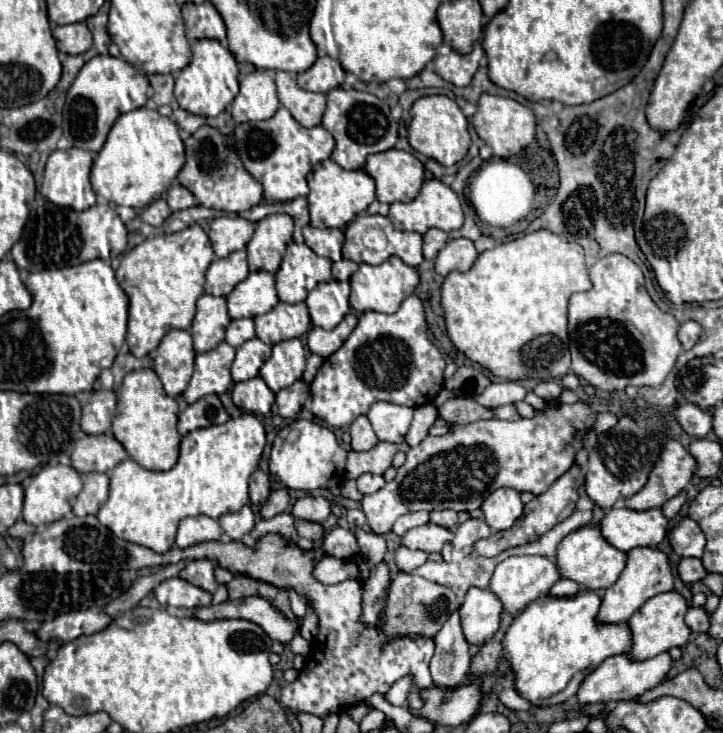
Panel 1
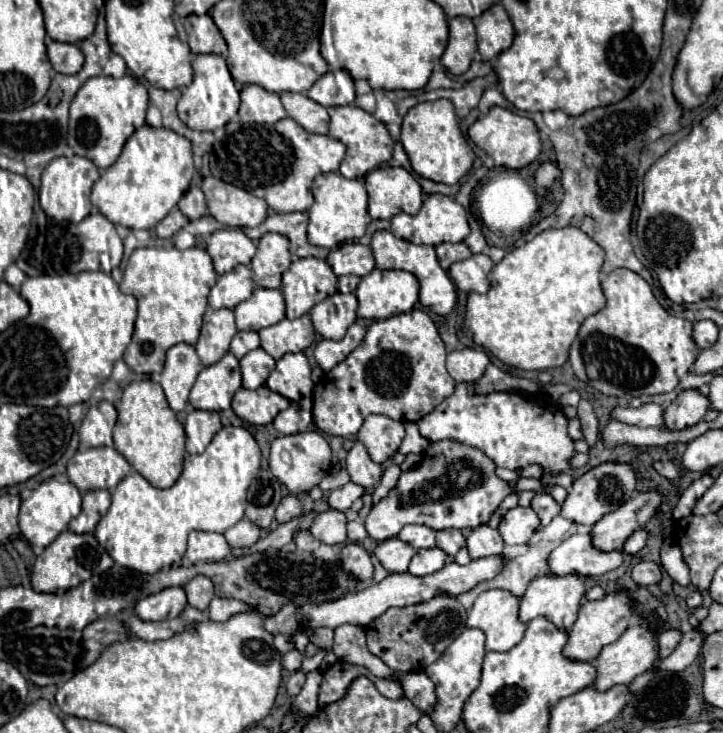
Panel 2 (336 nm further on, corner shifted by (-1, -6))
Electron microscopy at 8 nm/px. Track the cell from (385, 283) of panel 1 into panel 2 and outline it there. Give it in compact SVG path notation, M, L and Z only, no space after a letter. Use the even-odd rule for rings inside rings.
M379 270L361 278L357 290L357 316L365 320L383 320L413 310L419 300L419 282L411 272Z

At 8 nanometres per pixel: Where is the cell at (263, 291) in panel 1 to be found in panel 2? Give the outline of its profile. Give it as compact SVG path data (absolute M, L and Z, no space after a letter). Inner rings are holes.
M255 288L253 296L235 308L235 322L239 330L259 332L285 318L285 298L281 290Z

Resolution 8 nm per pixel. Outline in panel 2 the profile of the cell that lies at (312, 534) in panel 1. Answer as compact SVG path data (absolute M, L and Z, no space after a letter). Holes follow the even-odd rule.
M297 532L297 536L295 536L295 546L299 548L299 550L309 550L309 548L313 548L313 542L315 542L315 538L313 538L313 534L311 532Z

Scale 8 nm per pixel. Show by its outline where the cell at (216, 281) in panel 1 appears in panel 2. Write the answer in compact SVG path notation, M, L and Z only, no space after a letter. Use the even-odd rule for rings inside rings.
M237 266L231 272L219 276L217 284L211 288L209 294L209 306L211 308L235 308L239 302L247 300L253 290L253 272L249 266Z

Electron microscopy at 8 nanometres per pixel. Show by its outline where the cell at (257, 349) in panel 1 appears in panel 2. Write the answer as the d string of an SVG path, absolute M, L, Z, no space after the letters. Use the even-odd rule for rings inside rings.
M255 348L245 358L241 358L241 372L243 372L243 388L259 388L265 384L269 374L275 368L275 360L263 350Z

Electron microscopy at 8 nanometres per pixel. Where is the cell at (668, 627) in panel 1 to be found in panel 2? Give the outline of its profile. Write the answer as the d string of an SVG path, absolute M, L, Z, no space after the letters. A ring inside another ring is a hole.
M633 626L633 628L627 628L617 642L605 646L601 650L601 654L595 658L597 678L595 678L593 688L603 692L603 690L609 690L615 684L629 684L635 676L651 670L653 664L657 662L657 648L655 648L657 638L655 636L657 634L649 632L649 628L645 628L645 626Z

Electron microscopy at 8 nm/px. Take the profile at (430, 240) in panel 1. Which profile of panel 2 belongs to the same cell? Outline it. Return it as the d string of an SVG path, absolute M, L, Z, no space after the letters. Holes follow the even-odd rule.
M459 242L459 244L439 244L437 246L437 258L441 262L441 268L445 268L445 270L449 270L451 264L465 260L469 256L471 256L471 250L463 242Z

